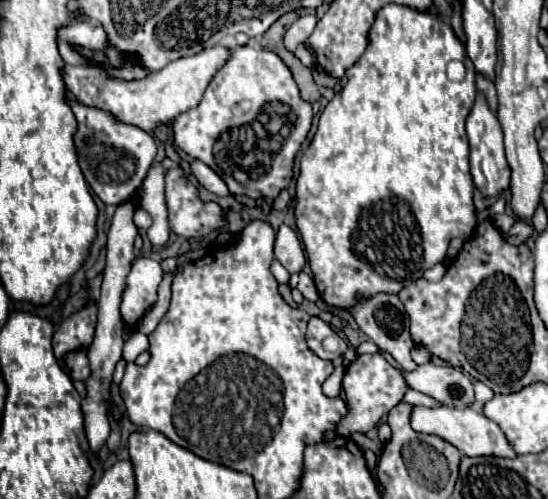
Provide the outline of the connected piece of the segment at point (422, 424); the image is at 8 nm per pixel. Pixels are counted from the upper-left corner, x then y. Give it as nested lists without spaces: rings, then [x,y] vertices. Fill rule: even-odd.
[[[414,406],[410,414],[410,426],[420,432],[420,434],[434,434],[452,446],[456,446],[464,456],[508,456],[514,458],[516,452],[508,444],[506,436],[494,424],[488,420],[482,412],[476,412],[472,408],[450,408],[450,406],[436,406],[436,408],[426,408],[426,406]]]

